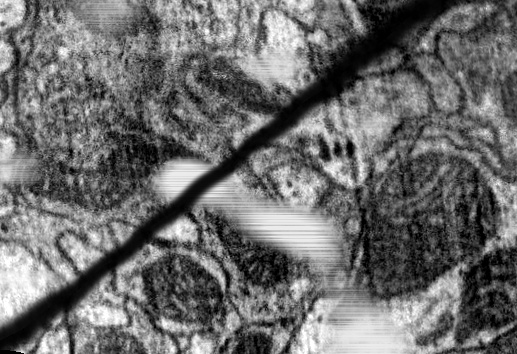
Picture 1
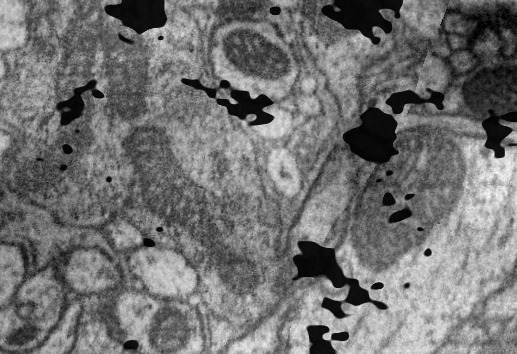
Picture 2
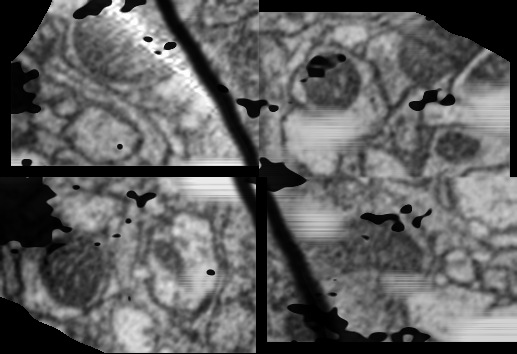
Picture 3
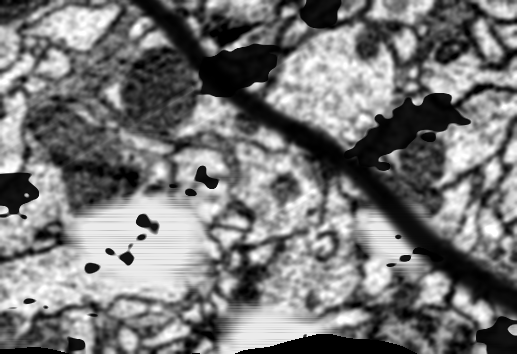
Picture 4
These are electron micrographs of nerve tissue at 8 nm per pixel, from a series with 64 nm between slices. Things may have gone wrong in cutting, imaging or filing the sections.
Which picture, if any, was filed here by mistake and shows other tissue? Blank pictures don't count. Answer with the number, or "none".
4

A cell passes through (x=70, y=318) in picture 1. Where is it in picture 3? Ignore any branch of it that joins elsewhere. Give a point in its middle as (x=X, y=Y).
(x=404, y=118)

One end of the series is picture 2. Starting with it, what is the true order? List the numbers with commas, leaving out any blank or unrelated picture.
2, 3, 1

